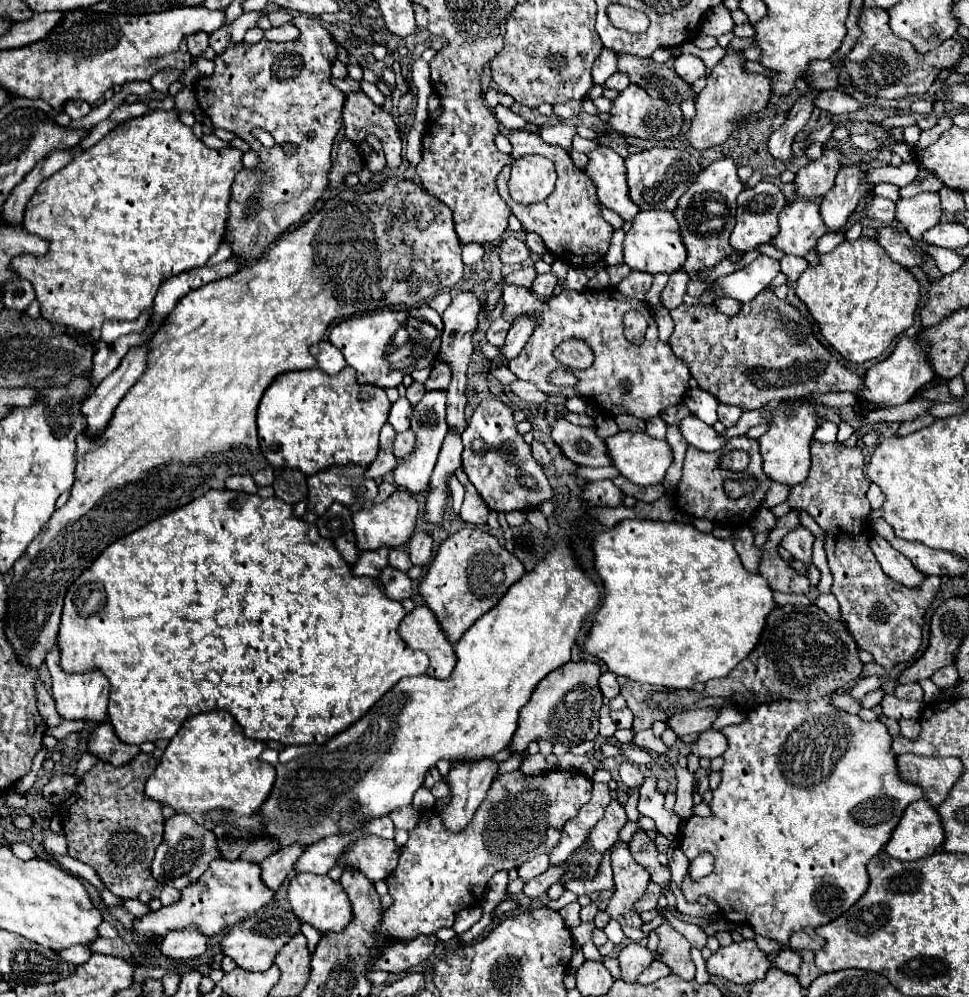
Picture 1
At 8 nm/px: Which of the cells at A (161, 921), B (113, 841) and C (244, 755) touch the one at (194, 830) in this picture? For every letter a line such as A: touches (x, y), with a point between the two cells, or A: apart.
A: touches (202, 874)
B: touches (154, 855)
C: touches (194, 820)

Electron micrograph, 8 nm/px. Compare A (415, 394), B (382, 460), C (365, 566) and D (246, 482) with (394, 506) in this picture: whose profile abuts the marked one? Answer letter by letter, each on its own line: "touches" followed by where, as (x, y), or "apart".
A: apart
B: apart
C: touches (376, 549)
D: apart

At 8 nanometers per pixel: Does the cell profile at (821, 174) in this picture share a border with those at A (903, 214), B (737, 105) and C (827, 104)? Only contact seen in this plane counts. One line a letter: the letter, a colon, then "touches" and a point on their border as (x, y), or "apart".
A: apart
B: apart
C: apart

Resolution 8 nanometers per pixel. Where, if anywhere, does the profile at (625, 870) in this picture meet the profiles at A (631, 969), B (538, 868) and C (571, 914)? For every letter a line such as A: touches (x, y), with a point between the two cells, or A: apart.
A: touches (635, 941)
B: apart
C: apart

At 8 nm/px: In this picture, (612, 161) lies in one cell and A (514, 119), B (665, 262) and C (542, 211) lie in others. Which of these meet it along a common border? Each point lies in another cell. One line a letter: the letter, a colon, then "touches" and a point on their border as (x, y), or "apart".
A: apart
B: touches (636, 216)
C: touches (595, 187)

